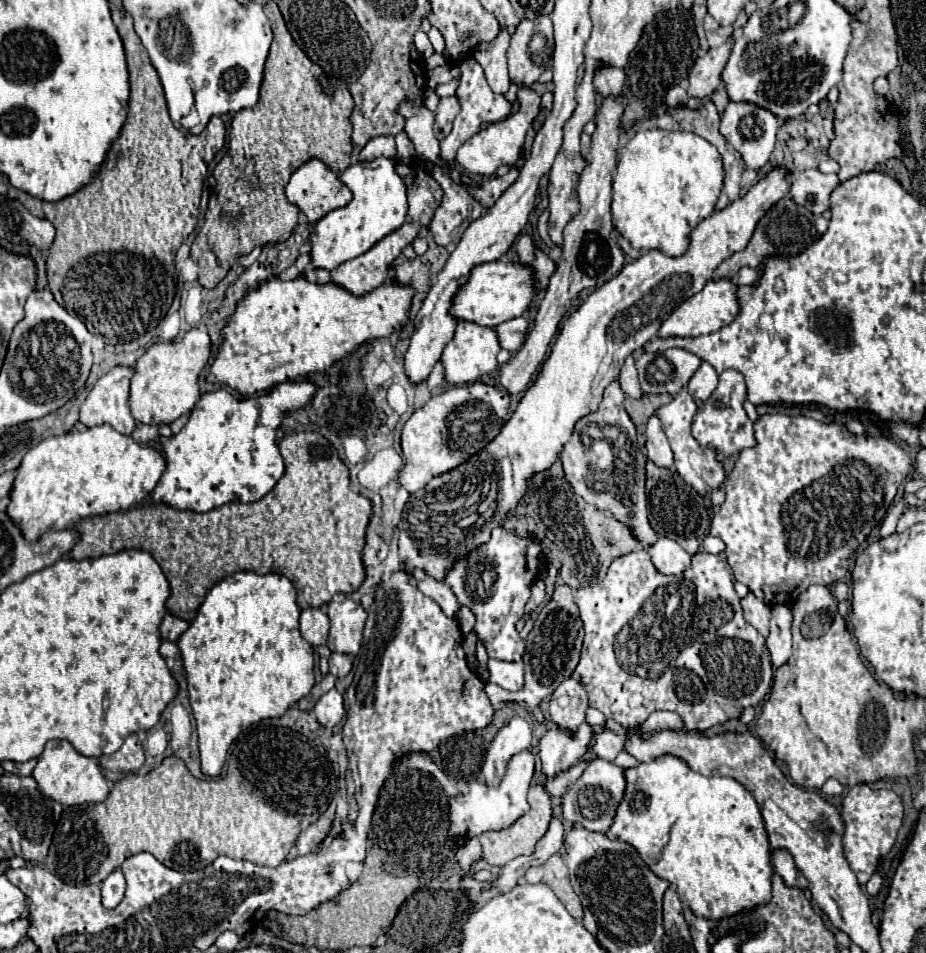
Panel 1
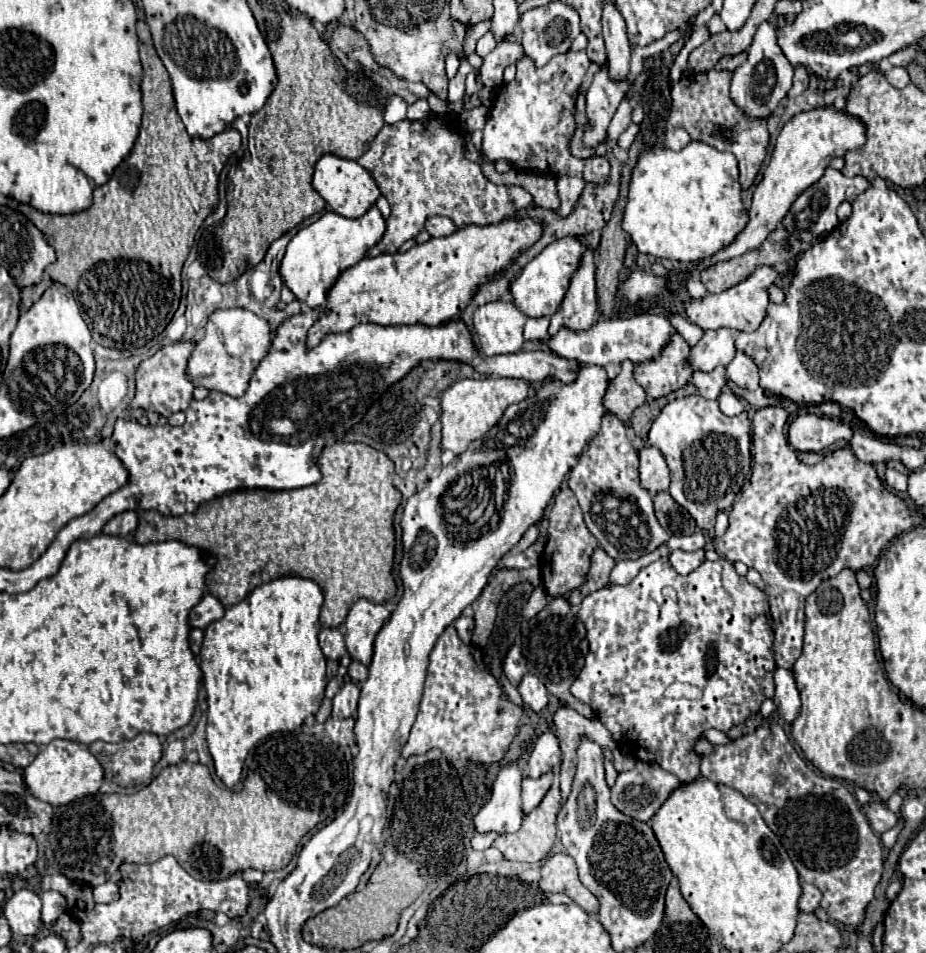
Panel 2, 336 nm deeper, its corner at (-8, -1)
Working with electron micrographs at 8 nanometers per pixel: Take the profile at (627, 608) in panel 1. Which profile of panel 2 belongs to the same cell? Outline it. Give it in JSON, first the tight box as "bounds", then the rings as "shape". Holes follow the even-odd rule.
{"bounds":[570,557,774,783],"shape":[[[660,557],[642,567],[630,583],[608,583],[604,589],[584,597],[578,617],[586,625],[590,653],[570,693],[594,709],[622,753],[634,755],[640,761],[654,761],[678,775],[682,783],[690,783],[700,775],[700,757],[692,753],[692,747],[702,731],[714,727],[726,733],[730,727],[744,723],[752,713],[758,713],[764,699],[774,697],[774,631],[768,625],[768,613],[766,593],[750,585],[746,577],[740,577],[728,559],[704,561],[696,571],[682,577],[672,569],[668,557]],[[662,591],[678,595],[678,599],[674,601],[662,595]],[[676,681],[702,689],[702,699],[666,699],[666,687]]]}

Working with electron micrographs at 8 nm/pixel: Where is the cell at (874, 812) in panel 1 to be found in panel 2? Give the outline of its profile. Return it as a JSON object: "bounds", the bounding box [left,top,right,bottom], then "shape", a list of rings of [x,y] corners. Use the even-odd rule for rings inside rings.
{"bounds":[866,801,902,835],"shape":[[[870,801],[866,805],[866,819],[868,819],[872,831],[878,833],[878,835],[882,835],[884,831],[896,827],[902,817],[898,817],[896,813],[892,813],[882,801]]]}

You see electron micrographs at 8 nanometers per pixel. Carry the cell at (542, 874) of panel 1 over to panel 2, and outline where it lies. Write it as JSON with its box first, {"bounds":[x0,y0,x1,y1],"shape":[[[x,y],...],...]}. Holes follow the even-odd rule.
{"bounds":[540,853,598,915],"shape":[[[558,853],[548,857],[540,871],[542,871],[540,889],[544,893],[566,893],[588,915],[598,913],[598,899],[580,883],[576,863],[570,855]]]}

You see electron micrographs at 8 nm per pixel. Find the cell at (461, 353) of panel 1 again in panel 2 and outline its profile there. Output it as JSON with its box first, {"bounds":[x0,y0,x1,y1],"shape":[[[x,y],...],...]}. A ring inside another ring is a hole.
{"bounds":[474,301,526,357],"shape":[[[494,301],[474,311],[474,335],[478,337],[480,351],[486,357],[518,353],[524,337],[522,329],[526,315],[512,303]]]}

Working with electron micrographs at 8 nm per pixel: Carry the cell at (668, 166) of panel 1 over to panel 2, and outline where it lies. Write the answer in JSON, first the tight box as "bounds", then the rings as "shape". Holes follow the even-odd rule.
{"bounds":[622,141,748,263],"shape":[[[690,141],[680,151],[670,151],[668,147],[646,149],[638,157],[630,179],[630,193],[624,209],[622,229],[630,235],[640,253],[654,255],[658,259],[694,263],[730,245],[734,237],[746,227],[746,223],[748,213],[740,199],[738,163],[732,153],[718,151],[702,141]]]}

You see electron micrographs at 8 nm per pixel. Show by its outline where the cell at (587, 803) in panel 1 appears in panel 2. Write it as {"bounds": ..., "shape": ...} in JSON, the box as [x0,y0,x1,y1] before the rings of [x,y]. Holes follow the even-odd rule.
{"bounds":[610,761,680,821],"shape":[[[640,761],[634,769],[618,773],[614,787],[610,787],[610,793],[612,793],[612,803],[618,811],[622,811],[624,815],[636,821],[650,821],[652,815],[660,809],[660,805],[668,799],[672,789],[676,789],[678,785],[680,785],[680,779],[676,775],[662,771],[658,765]]]}

